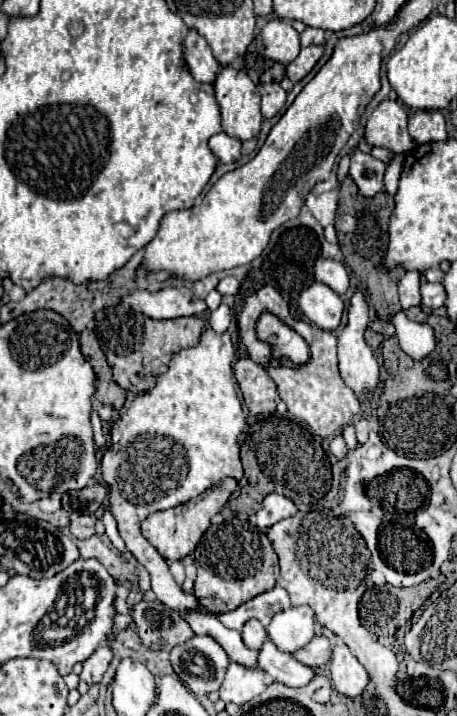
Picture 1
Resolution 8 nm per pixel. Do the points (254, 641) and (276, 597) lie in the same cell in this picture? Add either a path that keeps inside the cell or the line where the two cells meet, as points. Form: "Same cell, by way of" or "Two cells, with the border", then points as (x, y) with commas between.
Two cells, with the border (241, 631), (244, 625), (253, 618), (260, 620), (266, 628)

